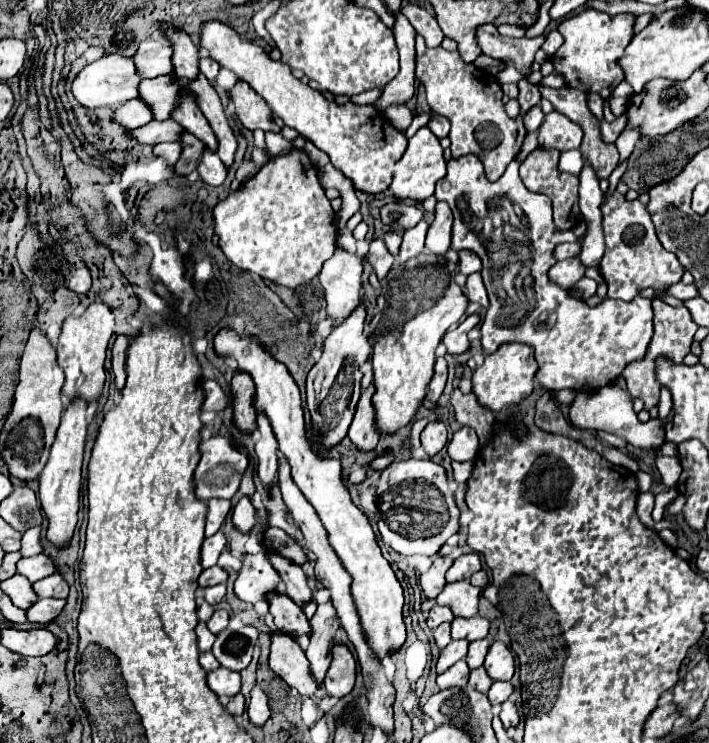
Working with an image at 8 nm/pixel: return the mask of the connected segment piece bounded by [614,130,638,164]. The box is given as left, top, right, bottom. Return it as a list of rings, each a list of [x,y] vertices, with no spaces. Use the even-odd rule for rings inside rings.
[[[624,130],[624,132],[618,136],[618,140],[616,140],[614,144],[616,144],[618,150],[620,150],[620,164],[632,154],[636,142],[638,142],[638,134],[636,134],[634,130]]]

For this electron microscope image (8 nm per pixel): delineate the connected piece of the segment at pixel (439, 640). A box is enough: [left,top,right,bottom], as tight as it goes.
[434,622,450,650]

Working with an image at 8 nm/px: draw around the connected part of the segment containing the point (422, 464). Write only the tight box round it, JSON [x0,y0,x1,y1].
[378,460,460,556]

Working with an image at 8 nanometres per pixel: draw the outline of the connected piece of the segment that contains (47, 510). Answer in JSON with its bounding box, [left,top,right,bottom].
[38,400,88,550]

